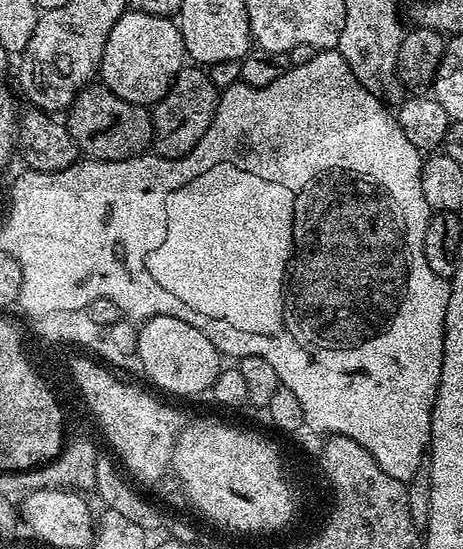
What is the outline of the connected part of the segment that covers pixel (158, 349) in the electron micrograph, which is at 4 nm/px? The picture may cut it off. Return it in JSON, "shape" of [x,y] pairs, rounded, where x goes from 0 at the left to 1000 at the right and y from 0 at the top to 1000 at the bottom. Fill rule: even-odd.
{"shape":[[[326,576],[300,592],[292,647],[302,648],[313,681],[348,707],[343,712],[374,714],[380,721],[447,716],[479,668],[479,645],[462,623],[454,623],[436,601],[374,576]]]}

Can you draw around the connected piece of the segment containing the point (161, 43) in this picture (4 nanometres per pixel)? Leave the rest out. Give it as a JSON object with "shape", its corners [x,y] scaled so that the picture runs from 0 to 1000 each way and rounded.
{"shape":[[[279,18],[246,40],[246,55],[238,55],[238,69],[229,69],[212,138],[225,158],[255,171],[255,179],[333,193],[363,169],[400,117],[397,78],[378,35]]]}

